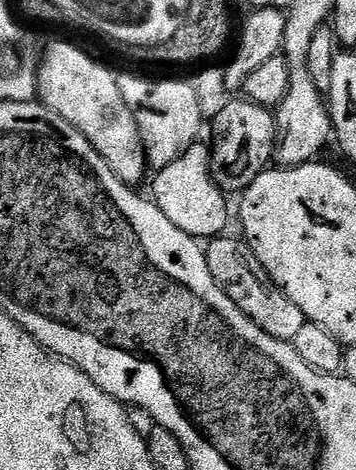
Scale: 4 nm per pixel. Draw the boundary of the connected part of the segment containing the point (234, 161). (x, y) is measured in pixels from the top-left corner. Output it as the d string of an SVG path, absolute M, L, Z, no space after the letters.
M245 98L226 104L214 120L214 144L210 148L210 173L227 194L241 194L265 172L274 154L275 113Z

